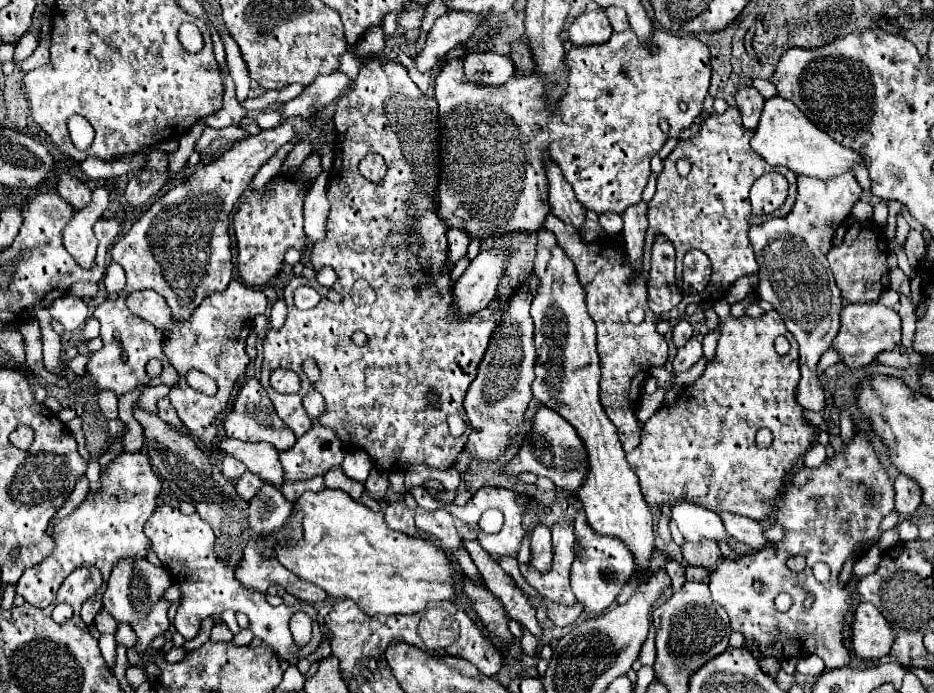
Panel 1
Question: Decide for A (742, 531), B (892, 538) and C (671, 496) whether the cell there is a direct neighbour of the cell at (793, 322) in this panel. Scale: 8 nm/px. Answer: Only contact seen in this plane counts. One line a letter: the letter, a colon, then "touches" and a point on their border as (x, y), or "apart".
A: apart
B: apart
C: touches (798, 356)

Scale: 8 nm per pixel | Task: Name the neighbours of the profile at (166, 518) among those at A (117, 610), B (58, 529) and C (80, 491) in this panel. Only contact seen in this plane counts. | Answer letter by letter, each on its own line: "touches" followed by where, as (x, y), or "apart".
A: touches (168, 573)
B: touches (145, 524)
C: apart

